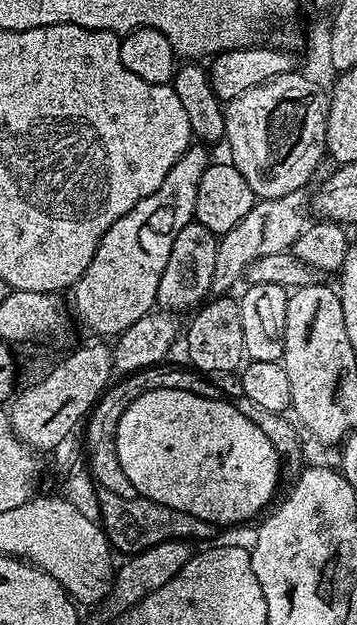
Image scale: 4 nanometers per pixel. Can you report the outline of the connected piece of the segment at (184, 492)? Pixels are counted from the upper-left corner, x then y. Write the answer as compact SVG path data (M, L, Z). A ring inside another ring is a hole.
M173 386L152 389L152 393L144 393L144 397L136 397L136 401L128 409L124 409L123 416L120 417L116 427L115 443L116 457L120 459L120 466L124 469L124 474L128 480L132 481L138 490L141 498L151 499L160 505L168 505L168 509L180 509L180 513L200 517L200 521L208 521L219 528L226 527L229 523L242 523L245 519L252 518L253 515L259 514L258 516L261 516L271 506L270 498L273 497L274 490L278 487L278 474L281 473L282 469L284 470L282 459L279 458L272 443L268 441L267 437L264 437L263 430L254 425L248 417L244 417L244 414L240 413L233 402L222 397L197 395L188 389L175 389Z

